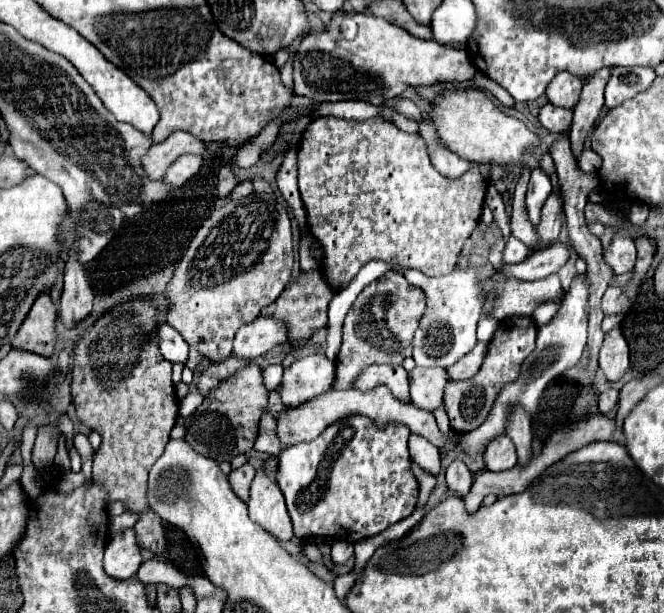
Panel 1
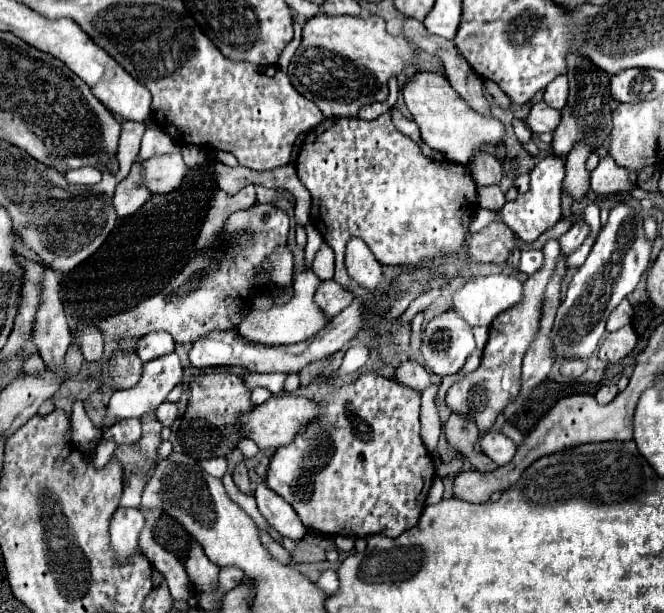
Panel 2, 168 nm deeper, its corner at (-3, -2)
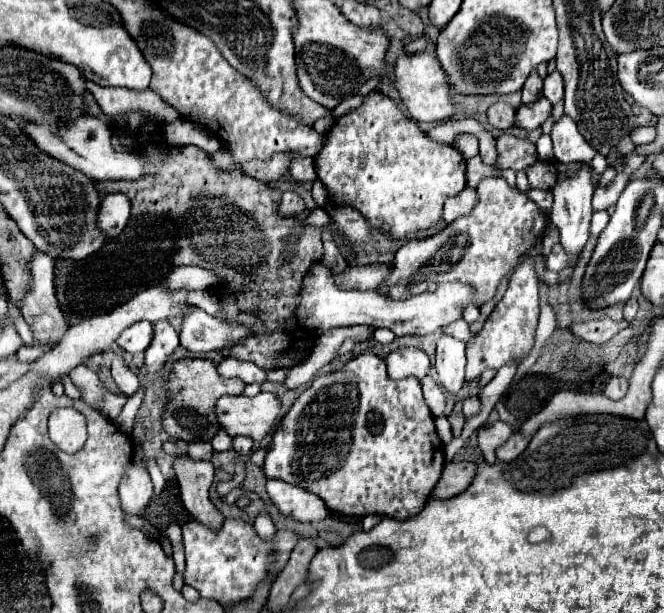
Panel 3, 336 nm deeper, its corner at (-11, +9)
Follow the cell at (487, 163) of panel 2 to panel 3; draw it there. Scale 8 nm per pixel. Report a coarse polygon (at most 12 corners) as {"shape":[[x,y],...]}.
{"shape":[[512,134],[496,140],[500,170],[518,172],[536,162],[536,146]]}

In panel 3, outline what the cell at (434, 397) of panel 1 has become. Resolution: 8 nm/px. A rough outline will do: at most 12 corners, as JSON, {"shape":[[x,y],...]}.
{"shape":[[398,348],[386,356],[394,380],[420,380],[430,358],[420,348]]}

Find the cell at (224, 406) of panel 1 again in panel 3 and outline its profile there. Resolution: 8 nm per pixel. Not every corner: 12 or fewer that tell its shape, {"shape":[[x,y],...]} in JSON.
{"shape":[[182,358],[170,372],[164,430],[212,442],[216,400],[246,384],[208,358]]}

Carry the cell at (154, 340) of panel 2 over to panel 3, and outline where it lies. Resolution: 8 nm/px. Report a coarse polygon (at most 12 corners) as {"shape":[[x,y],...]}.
{"shape":[[152,322],[132,324],[116,342],[136,354],[146,352],[154,336]]}

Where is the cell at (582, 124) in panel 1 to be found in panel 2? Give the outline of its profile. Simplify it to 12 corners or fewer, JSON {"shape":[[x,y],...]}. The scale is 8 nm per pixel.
{"shape":[[578,143],[566,159],[564,191],[580,201],[590,189],[586,159],[590,147]]}

